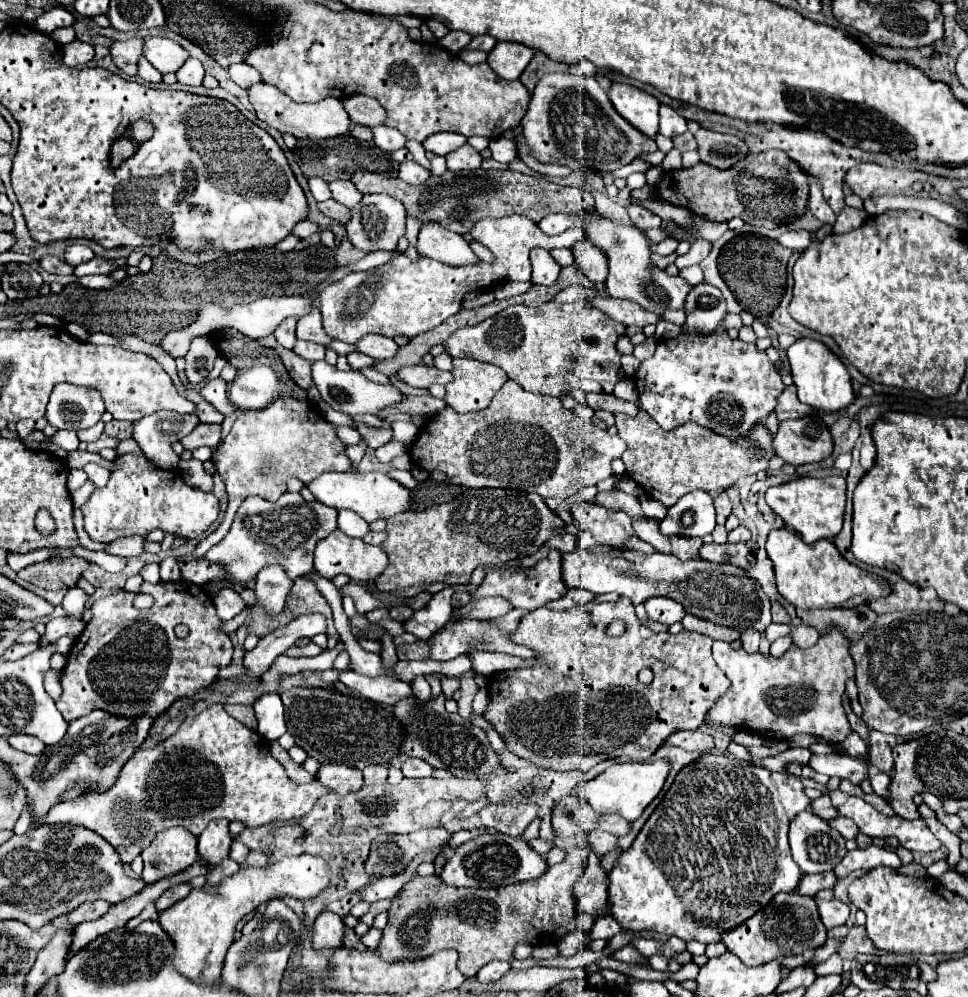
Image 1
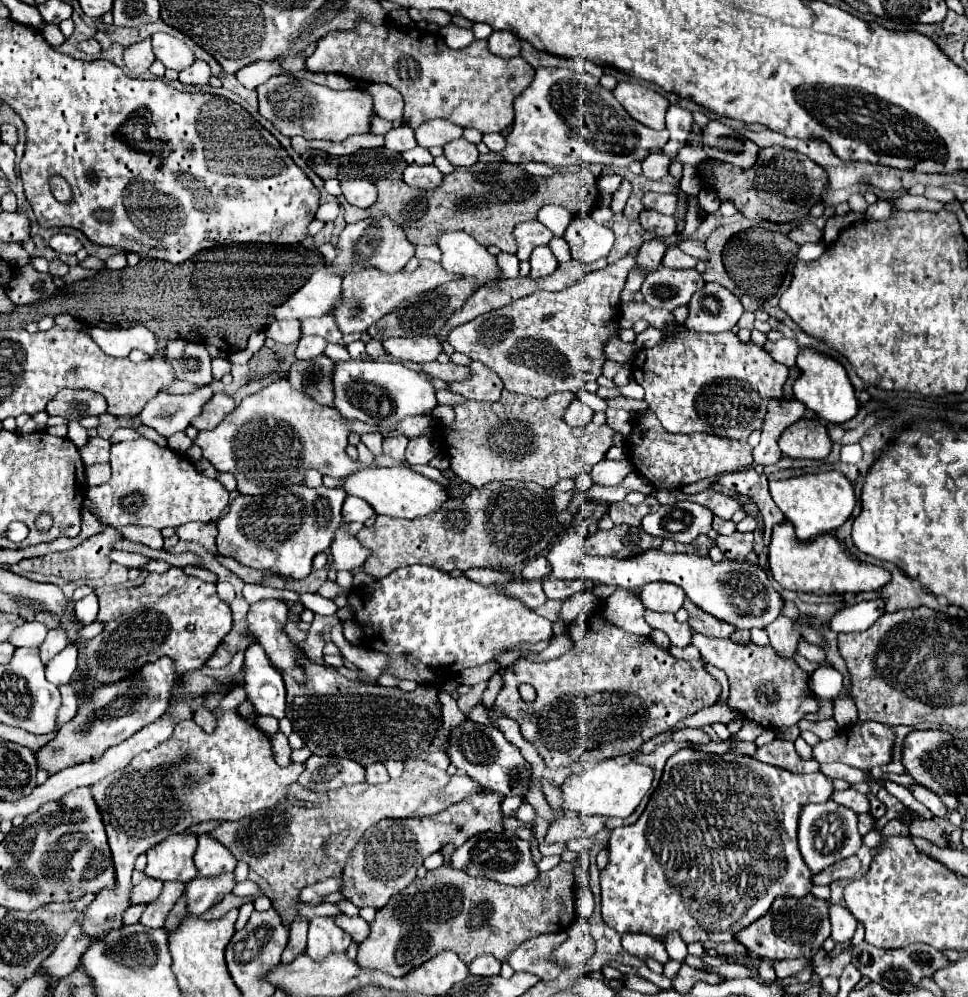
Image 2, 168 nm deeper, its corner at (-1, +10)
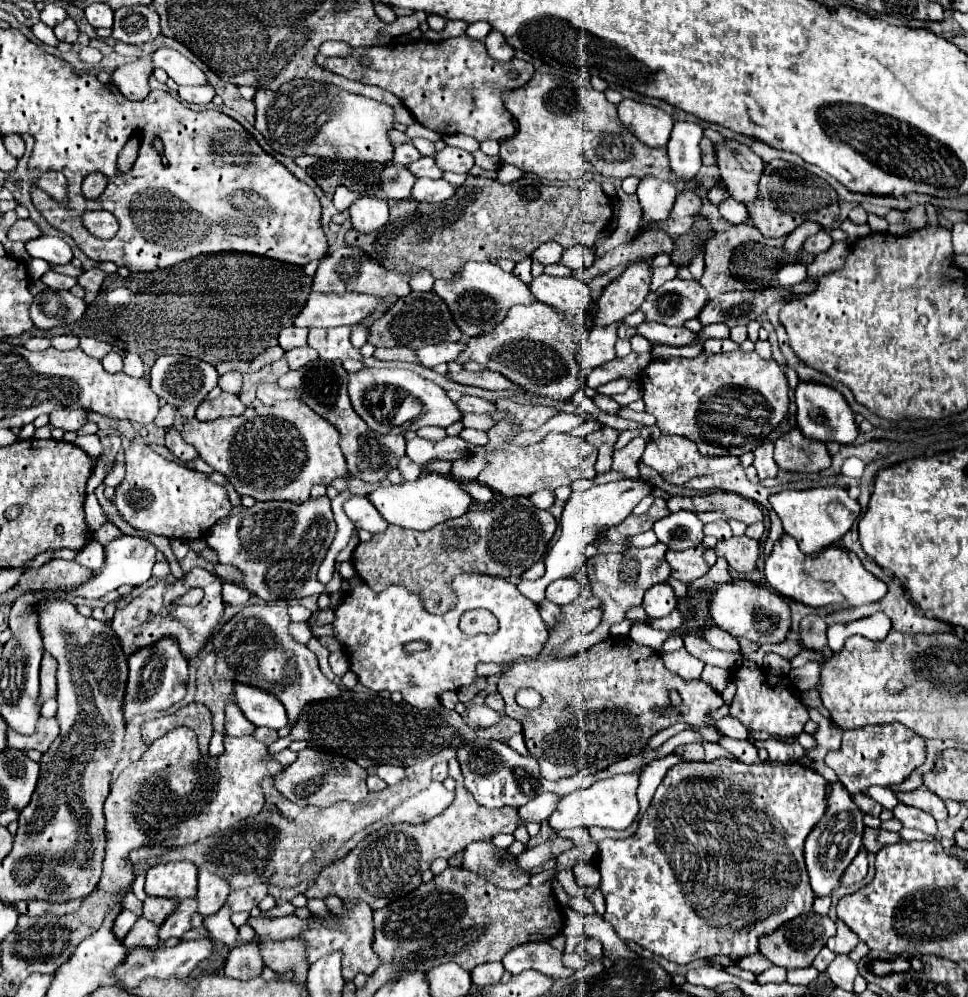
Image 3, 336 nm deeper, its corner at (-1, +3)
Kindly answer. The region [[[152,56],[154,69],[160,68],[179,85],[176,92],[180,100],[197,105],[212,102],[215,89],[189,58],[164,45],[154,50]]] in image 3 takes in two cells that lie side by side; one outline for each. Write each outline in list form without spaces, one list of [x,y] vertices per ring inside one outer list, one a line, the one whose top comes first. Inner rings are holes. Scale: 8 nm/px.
[[[163,45],[152,56],[154,69],[160,68],[178,85],[200,85],[208,81],[201,68],[174,48]]]
[[[208,83],[200,85],[179,85],[176,92],[180,100],[197,105],[206,105],[208,102],[212,102],[211,100],[213,100],[213,96],[216,94],[213,86]]]

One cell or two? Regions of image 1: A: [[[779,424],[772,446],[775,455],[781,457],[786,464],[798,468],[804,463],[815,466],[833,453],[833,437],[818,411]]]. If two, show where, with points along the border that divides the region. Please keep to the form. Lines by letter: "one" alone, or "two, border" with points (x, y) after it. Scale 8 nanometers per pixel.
A: one

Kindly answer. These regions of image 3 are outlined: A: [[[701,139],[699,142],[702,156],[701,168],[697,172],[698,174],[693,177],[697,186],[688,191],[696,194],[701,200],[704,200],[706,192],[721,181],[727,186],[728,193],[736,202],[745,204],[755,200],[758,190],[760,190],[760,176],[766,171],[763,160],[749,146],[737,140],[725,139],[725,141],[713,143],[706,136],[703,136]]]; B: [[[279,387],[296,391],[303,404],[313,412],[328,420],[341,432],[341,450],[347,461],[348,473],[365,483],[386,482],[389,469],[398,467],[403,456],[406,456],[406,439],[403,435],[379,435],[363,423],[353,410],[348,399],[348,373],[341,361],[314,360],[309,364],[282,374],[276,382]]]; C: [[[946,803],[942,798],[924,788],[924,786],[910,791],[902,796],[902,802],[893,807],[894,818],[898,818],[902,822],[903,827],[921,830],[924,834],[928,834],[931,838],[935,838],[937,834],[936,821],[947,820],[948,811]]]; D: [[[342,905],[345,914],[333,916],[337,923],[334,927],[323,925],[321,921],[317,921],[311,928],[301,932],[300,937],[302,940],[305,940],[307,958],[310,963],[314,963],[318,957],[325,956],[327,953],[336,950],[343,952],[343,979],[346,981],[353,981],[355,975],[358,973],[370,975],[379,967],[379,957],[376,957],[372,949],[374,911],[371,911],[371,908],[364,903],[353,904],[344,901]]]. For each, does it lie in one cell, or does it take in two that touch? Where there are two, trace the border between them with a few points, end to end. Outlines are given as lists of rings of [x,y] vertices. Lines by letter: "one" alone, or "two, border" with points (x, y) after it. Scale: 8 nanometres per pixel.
A: two, border (714, 143), (713, 151), (716, 166), (720, 173), (720, 180)
B: one
C: two, border (902, 801), (923, 809), (935, 821)
D: one

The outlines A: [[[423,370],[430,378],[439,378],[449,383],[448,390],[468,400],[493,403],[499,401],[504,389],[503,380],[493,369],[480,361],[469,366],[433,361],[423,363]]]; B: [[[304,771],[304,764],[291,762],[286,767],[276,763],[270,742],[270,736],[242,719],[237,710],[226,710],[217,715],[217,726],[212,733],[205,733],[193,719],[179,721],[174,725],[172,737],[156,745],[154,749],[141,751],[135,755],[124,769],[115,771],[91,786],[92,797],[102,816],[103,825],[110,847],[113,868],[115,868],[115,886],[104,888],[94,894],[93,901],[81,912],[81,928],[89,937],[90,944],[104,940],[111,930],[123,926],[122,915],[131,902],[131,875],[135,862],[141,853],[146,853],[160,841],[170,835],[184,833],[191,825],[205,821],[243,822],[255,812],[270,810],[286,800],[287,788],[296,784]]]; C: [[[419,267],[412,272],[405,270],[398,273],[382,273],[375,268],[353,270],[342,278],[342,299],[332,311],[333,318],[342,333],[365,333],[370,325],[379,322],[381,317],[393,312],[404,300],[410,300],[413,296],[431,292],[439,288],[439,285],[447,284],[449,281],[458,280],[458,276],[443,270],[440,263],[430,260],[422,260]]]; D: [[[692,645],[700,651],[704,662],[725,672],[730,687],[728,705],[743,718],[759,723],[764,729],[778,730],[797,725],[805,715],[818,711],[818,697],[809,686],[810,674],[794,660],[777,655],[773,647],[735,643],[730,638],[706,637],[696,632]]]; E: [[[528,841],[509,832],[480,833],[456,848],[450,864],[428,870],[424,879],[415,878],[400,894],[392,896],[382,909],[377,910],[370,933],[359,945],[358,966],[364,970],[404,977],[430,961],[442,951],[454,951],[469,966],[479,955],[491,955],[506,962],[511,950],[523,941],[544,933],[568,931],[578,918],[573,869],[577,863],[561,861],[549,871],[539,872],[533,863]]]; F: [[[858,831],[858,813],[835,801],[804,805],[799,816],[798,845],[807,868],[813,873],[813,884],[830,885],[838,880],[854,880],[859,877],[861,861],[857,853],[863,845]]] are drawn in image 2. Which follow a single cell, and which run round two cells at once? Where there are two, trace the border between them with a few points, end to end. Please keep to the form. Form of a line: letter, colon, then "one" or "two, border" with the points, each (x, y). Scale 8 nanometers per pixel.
A: two, border (469, 366), (470, 377), (465, 380), (451, 381), (449, 383)
B: one
C: one
D: one
E: two, border (449, 864), (472, 876), (485, 876), (508, 885), (524, 885), (540, 872)
F: two, border (855, 855), (852, 854), (843, 860), (838, 860), (813, 876)

